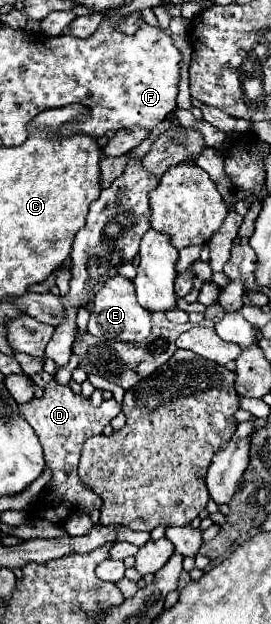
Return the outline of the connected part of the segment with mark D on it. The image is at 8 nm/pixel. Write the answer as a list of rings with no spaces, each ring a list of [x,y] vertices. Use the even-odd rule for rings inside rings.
[[[50,380],[44,386],[44,396],[42,398],[34,398],[34,400],[22,404],[18,410],[20,410],[22,418],[26,418],[26,422],[38,434],[42,450],[44,450],[46,468],[52,470],[52,478],[50,478],[50,482],[44,488],[44,492],[48,492],[44,496],[51,503],[42,506],[41,504],[35,504],[33,517],[58,524],[64,522],[65,519],[67,520],[69,515],[90,514],[94,508],[100,510],[100,506],[102,506],[100,496],[80,482],[76,466],[78,466],[82,444],[86,442],[86,438],[90,438],[94,434],[102,434],[104,426],[114,416],[118,416],[122,406],[114,398],[104,400],[100,406],[92,406],[86,396],[74,394],[68,384],[58,384],[56,380]],[[61,506],[66,506],[64,507],[64,512],[61,512],[61,509],[63,509]]]

